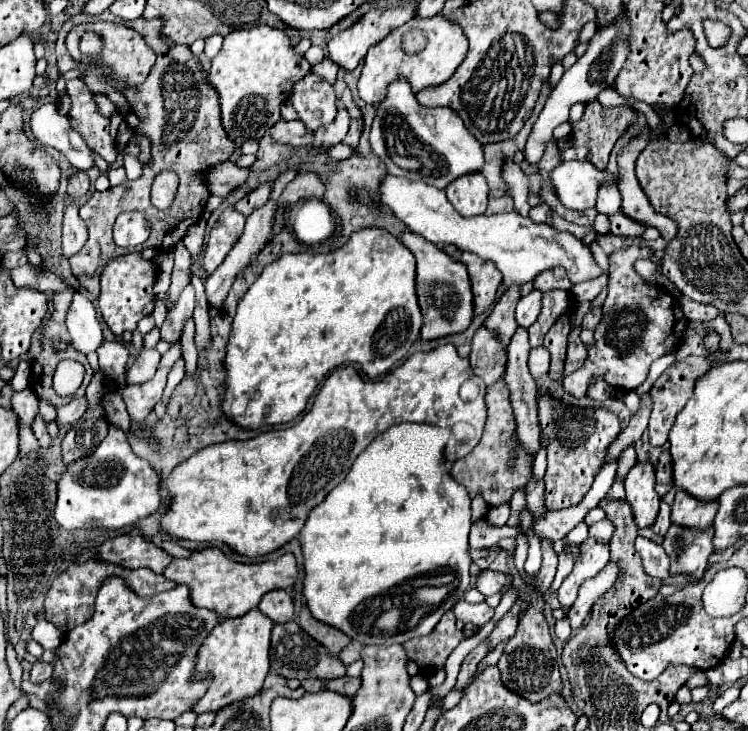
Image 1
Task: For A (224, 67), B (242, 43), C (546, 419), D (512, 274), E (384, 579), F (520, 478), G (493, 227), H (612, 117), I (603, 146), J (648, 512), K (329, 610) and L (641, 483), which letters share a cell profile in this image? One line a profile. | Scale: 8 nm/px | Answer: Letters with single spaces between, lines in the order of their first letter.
A B
C
D G
E K
F
H I
J L

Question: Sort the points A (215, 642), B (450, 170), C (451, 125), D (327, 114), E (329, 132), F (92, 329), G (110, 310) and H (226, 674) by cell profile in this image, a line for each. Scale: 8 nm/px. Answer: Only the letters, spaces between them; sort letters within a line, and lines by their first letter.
A H
B C
D
E
F
G

